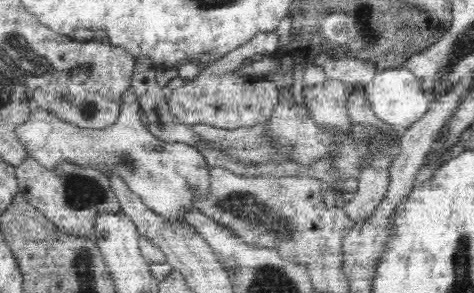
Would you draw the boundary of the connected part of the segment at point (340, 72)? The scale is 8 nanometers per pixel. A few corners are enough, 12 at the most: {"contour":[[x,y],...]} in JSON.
{"contour":[[316,54],[327,80],[340,80],[347,90],[372,82],[376,66],[357,58]]}

